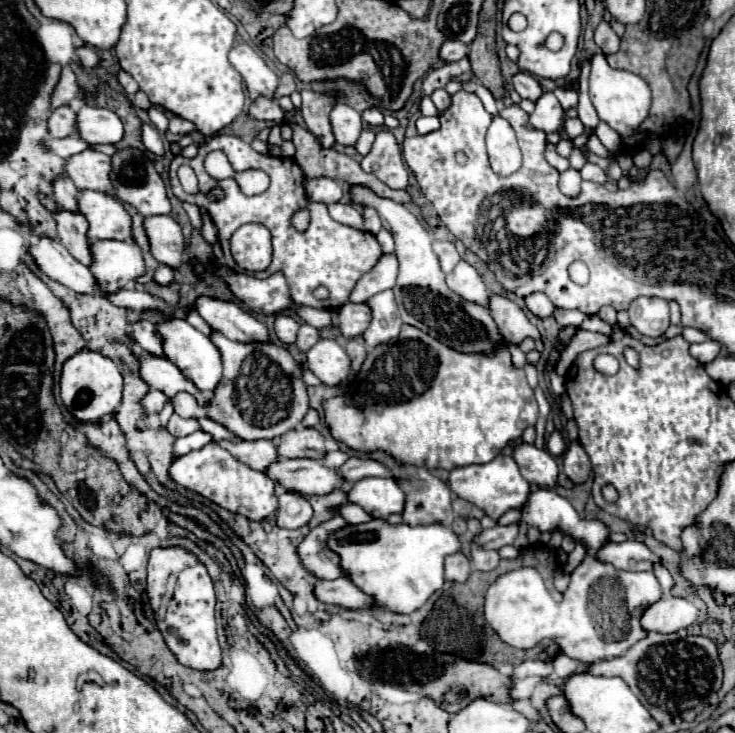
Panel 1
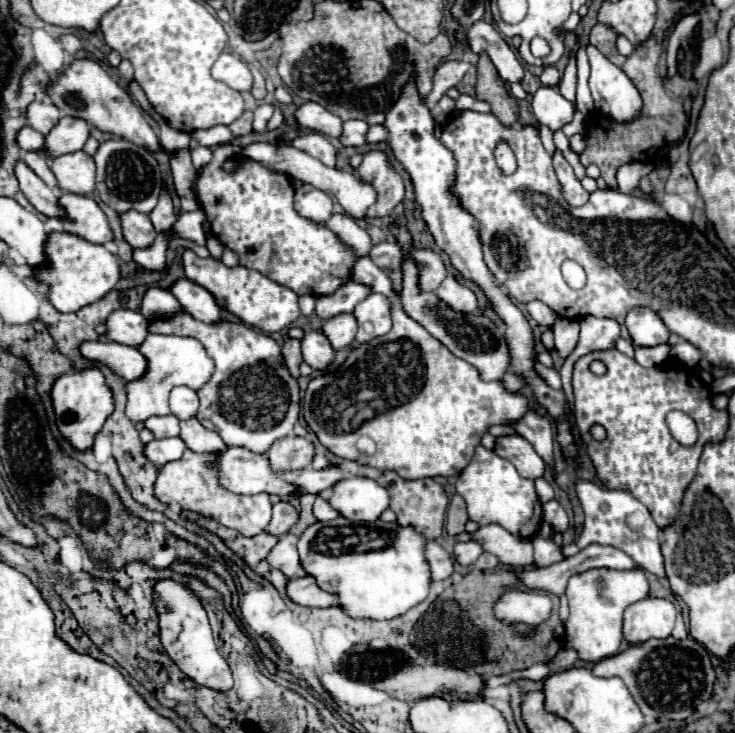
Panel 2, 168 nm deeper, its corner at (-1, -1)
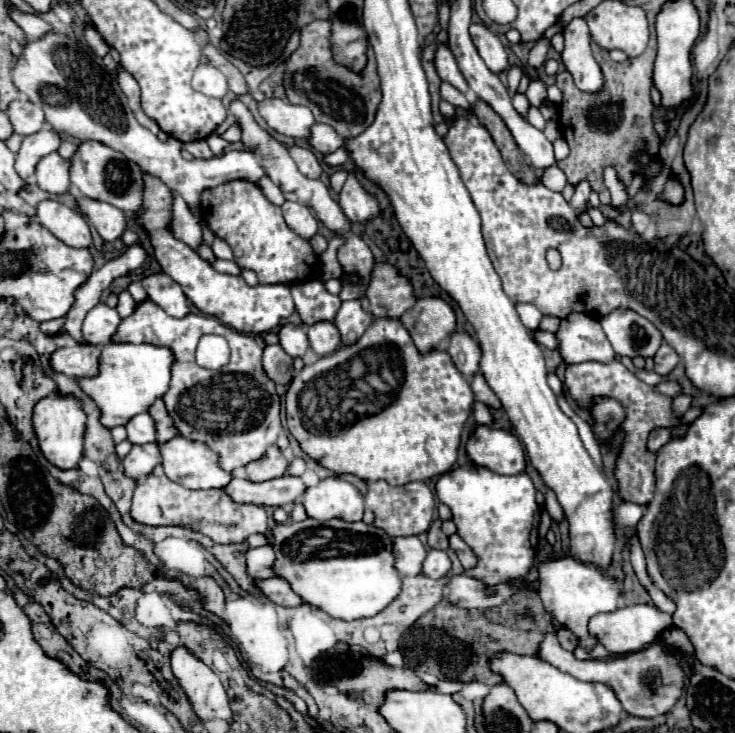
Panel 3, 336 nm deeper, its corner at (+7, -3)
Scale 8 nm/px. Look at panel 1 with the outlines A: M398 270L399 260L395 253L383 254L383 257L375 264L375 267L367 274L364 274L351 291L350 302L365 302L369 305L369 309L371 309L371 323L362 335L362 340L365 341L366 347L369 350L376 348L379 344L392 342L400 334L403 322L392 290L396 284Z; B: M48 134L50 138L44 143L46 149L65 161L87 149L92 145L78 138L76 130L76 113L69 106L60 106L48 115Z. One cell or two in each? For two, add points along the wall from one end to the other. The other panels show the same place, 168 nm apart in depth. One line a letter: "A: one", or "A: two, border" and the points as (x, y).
A: two, border (391, 289), (383, 289), (372, 295), (365, 302)
B: two, border (77, 135), (59, 138), (50, 137)

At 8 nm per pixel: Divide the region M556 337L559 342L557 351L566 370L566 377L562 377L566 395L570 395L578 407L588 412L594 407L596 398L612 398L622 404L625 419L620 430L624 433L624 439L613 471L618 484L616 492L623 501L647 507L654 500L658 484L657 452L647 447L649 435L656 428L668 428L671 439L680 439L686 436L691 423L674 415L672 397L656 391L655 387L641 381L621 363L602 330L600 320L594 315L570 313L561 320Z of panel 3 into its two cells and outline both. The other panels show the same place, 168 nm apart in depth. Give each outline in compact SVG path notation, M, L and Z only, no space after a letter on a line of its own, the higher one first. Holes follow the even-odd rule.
M570 313L561 320L556 331L561 360L564 365L598 361L609 363L618 358L600 320L587 313Z
M614 358L609 363L586 361L564 365L566 377L563 375L566 395L570 395L578 407L590 412L596 398L612 398L619 401L625 411L625 419L620 427L624 433L623 443L619 447L614 467L614 477L618 484L617 493L623 499L647 507L654 500L657 491L656 476L657 452L648 449L648 438L656 428L671 430L671 439L686 436L691 423L686 423L683 417L676 417L672 411L672 397L656 391L655 387L641 381L621 360Z

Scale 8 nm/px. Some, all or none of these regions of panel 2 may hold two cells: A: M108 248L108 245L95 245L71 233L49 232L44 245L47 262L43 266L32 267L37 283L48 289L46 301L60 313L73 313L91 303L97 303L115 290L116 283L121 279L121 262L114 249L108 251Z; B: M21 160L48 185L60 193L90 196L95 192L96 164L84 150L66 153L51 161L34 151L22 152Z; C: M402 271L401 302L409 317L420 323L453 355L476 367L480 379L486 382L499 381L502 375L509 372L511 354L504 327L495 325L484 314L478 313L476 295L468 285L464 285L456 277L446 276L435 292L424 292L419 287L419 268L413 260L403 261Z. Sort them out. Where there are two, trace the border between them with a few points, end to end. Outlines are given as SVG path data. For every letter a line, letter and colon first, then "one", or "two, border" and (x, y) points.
A: one
B: two, border (50, 161), (48, 166), (56, 179), (58, 188)
C: two, border (435, 292), (447, 306), (454, 310), (477, 313)

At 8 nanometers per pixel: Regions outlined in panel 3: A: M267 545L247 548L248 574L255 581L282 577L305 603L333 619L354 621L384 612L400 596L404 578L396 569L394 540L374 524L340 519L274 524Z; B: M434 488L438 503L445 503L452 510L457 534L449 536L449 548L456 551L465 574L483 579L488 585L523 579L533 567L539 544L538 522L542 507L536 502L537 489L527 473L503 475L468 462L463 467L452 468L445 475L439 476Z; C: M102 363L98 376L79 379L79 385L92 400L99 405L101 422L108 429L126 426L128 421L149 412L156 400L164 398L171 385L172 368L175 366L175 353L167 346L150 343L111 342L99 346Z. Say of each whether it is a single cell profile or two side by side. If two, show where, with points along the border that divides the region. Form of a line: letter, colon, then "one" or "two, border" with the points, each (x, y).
A: two, border (270, 541), (274, 549), (274, 570), (277, 575)
B: two, border (457, 533), (477, 557), (476, 564), (465, 571)
C: one

